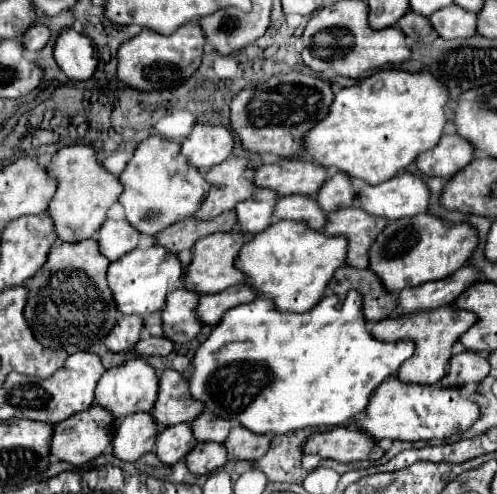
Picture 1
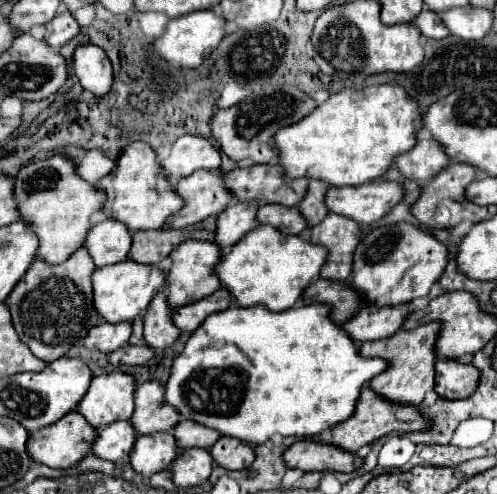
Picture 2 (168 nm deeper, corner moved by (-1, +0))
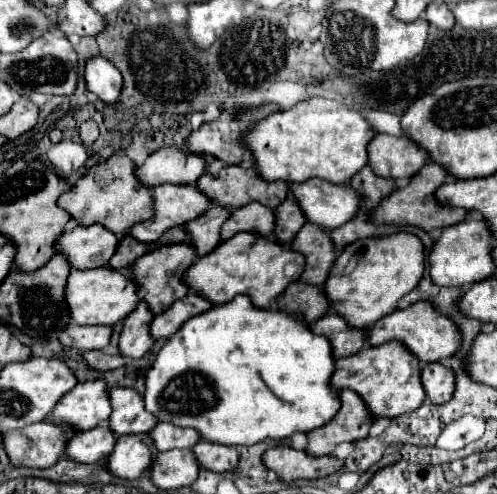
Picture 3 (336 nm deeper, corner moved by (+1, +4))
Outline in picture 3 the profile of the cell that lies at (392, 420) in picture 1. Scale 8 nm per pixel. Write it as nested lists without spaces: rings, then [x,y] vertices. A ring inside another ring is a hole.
[[[350,389],[340,391],[342,407],[330,423],[308,433],[306,451],[312,455],[330,455],[344,441],[366,439],[376,417],[370,413],[362,397]]]

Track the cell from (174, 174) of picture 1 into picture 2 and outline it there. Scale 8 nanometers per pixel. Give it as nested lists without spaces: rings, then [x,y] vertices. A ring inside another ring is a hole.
[[[136,141],[124,147],[120,157],[116,159],[116,167],[110,175],[102,177],[96,187],[106,193],[106,203],[102,207],[108,219],[116,219],[124,223],[130,231],[146,231],[146,229],[160,229],[164,221],[182,207],[182,199],[174,195],[170,181],[162,179],[162,171],[158,171],[156,153],[150,145]]]

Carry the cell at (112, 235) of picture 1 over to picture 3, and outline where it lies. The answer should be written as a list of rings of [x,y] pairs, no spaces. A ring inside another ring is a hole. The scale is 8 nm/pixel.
[[[78,225],[72,231],[60,235],[60,239],[56,241],[56,251],[64,253],[76,269],[108,265],[108,261],[116,253],[116,247],[118,237],[102,225]]]

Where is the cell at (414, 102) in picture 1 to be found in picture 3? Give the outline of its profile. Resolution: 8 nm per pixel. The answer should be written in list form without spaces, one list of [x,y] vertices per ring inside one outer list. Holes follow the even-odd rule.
[[[314,97],[286,111],[268,115],[252,127],[244,143],[254,153],[254,167],[266,181],[304,183],[304,179],[320,177],[330,183],[348,183],[368,163],[368,143],[374,131],[362,113],[340,101]]]

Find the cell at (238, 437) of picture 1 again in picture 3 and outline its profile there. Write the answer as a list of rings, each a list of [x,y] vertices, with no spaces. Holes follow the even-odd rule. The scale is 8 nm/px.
[[[204,439],[198,441],[196,447],[192,447],[192,451],[198,463],[214,473],[234,471],[240,459],[240,453],[236,451],[236,447],[220,447],[220,443],[204,443]]]

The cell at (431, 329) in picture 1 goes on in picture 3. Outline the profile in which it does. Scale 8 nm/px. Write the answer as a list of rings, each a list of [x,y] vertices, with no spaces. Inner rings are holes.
[[[388,341],[376,347],[368,345],[356,355],[338,359],[332,385],[336,389],[352,389],[362,395],[374,417],[396,417],[418,409],[426,399],[426,391],[420,381],[420,371],[420,361],[408,351],[404,343]]]

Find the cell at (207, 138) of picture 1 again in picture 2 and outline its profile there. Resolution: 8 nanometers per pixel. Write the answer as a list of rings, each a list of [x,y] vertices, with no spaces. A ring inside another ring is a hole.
[[[184,135],[174,141],[170,155],[160,161],[160,167],[168,177],[188,177],[198,169],[218,169],[220,151],[208,139]]]

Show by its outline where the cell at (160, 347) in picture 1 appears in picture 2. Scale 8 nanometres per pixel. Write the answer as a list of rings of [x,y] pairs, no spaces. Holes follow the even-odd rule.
[[[124,345],[112,353],[108,353],[108,361],[112,365],[144,365],[146,361],[150,361],[154,355],[154,351],[150,351],[150,347],[146,345]]]

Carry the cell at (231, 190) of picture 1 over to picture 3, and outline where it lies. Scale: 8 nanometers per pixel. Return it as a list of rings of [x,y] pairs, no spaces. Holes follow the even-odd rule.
[[[158,185],[154,187],[152,197],[154,217],[136,223],[128,231],[128,235],[144,243],[158,241],[164,231],[196,219],[210,205],[210,199],[196,185]]]

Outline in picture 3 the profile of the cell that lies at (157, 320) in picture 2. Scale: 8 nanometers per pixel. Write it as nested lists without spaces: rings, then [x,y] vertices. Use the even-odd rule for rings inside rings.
[[[142,299],[136,311],[132,311],[132,315],[128,315],[128,319],[124,321],[124,331],[120,335],[120,353],[124,357],[138,359],[152,349],[154,339],[152,339],[152,333],[148,331],[152,319],[154,315],[148,303],[144,303]]]

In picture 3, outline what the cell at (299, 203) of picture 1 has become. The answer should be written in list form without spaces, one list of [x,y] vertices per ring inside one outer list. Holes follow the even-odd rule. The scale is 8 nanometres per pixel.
[[[248,203],[244,207],[230,211],[230,217],[222,225],[220,235],[222,239],[230,239],[240,231],[248,231],[262,237],[272,237],[274,225],[276,225],[276,217],[272,209],[264,207],[262,203]]]

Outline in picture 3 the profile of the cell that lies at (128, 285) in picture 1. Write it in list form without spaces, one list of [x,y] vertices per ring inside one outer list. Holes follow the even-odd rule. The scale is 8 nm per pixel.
[[[110,265],[82,271],[72,269],[66,289],[66,301],[70,305],[72,319],[80,325],[114,325],[136,309],[136,303],[140,301],[138,289],[140,285],[132,277],[126,277],[124,273],[120,273],[120,269],[114,269]]]

